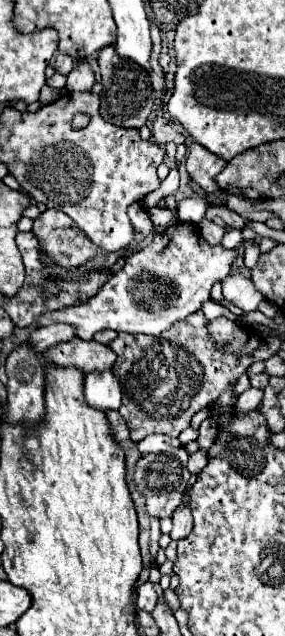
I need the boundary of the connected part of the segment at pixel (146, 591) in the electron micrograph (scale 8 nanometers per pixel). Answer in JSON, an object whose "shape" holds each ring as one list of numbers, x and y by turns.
{"shape":[[144,583,142,587,138,587,138,601,136,601,138,609,150,613,156,607,156,601,158,601,158,595,156,595,152,583]]}

